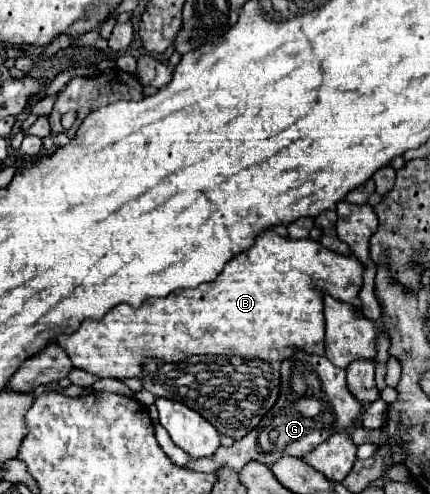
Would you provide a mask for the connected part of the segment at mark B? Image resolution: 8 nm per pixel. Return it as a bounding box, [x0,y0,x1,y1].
[57,230,363,440]

